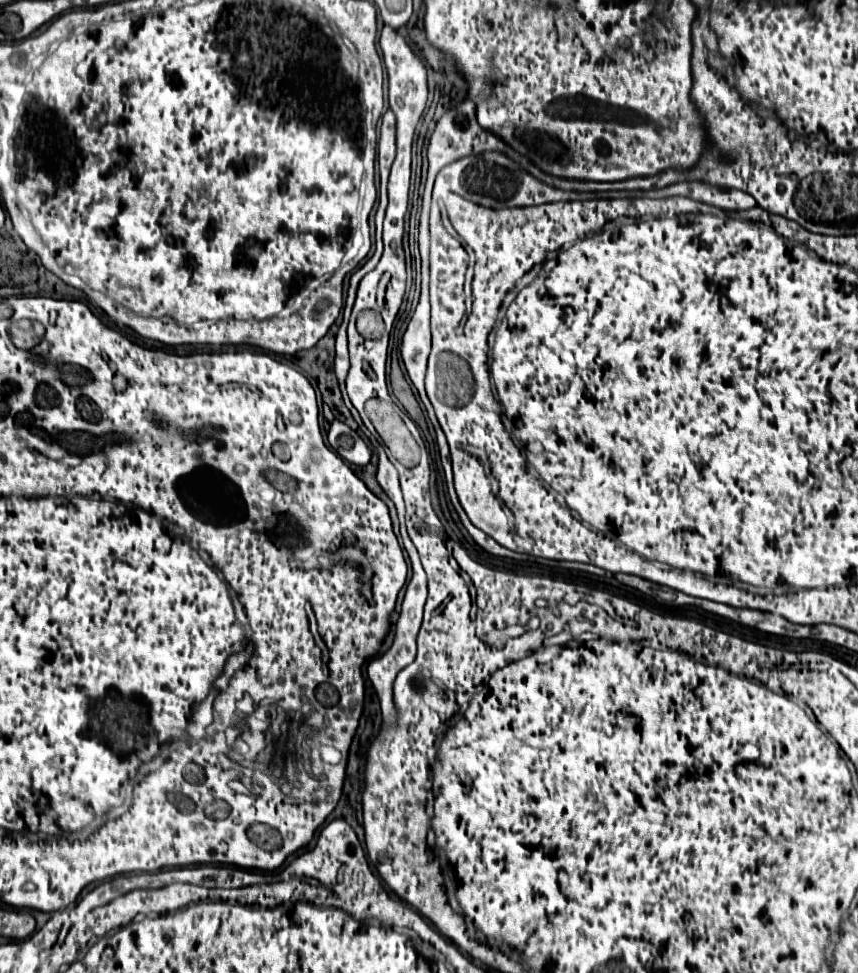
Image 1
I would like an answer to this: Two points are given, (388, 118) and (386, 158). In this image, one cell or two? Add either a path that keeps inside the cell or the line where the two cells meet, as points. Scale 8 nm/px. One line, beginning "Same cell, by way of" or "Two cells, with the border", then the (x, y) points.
Same cell, by way of (386, 138)

